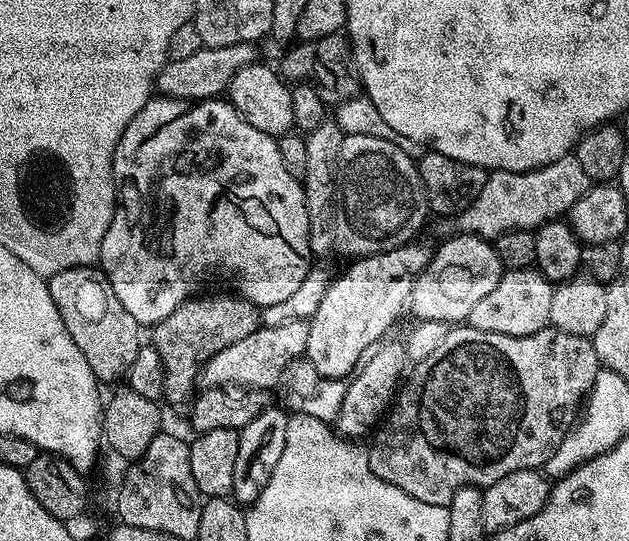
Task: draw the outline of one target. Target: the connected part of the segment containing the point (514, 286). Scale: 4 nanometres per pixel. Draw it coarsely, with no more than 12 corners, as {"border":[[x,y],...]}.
{"border":[[505,269],[466,319],[478,332],[534,336],[550,324],[553,283]]}

